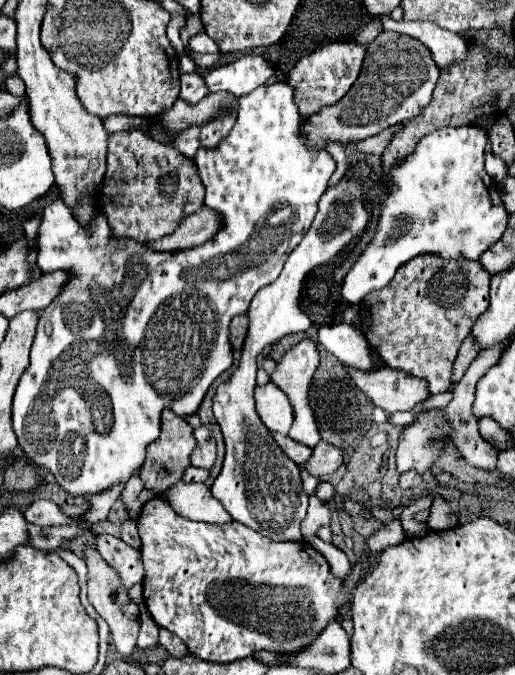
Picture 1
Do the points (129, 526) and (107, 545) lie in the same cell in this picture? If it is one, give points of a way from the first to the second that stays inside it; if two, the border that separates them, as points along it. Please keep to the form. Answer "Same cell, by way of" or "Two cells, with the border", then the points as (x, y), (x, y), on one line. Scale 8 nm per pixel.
Two cells, with the border (121, 537), (129, 546), (132, 546), (133, 548), (135, 548), (135, 550), (141, 551)

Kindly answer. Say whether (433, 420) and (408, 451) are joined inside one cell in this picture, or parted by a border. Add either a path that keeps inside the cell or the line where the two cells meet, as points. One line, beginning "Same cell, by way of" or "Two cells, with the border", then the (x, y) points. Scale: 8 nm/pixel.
Same cell, by way of (422, 437)

